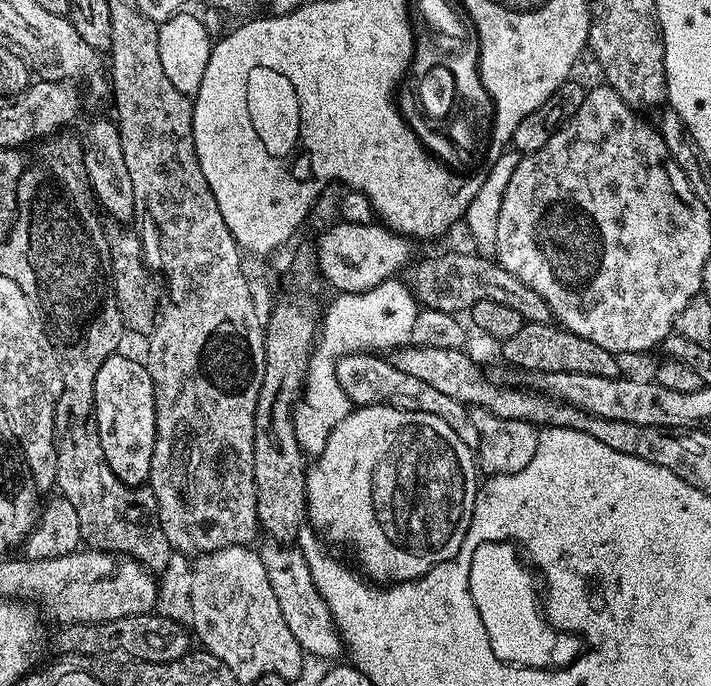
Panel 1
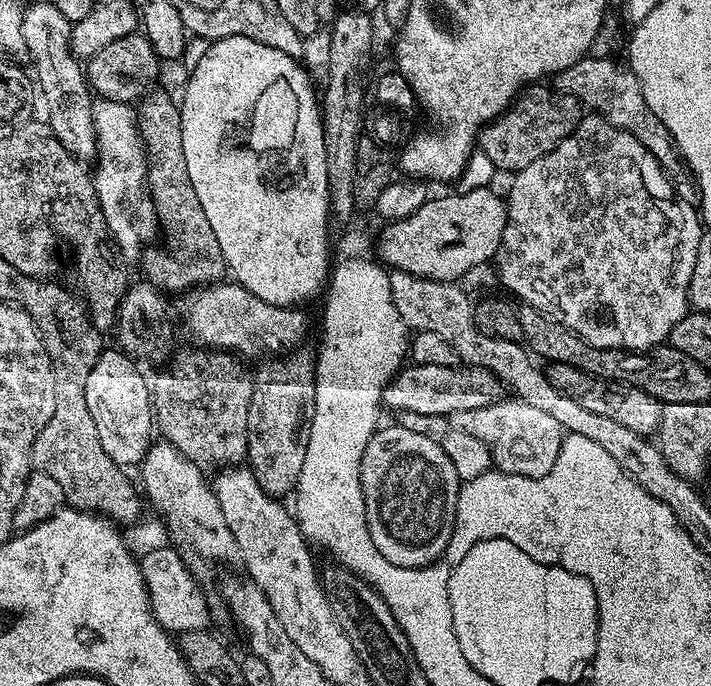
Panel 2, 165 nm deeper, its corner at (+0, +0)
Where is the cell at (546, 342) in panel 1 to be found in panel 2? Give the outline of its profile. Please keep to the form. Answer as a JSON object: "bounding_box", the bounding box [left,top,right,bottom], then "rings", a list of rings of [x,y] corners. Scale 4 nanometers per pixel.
{"bounding_box":[546,363,664,437],"rings":[[[549,363],[546,375],[550,386],[554,386],[558,390],[562,390],[562,394],[574,398],[574,402],[582,402],[582,406],[586,406],[586,410],[591,410],[594,414],[614,418],[614,422],[622,422],[622,426],[634,430],[634,434],[651,437],[660,427],[664,405],[638,386],[617,380],[600,380],[597,376],[586,374],[569,364]]]}

